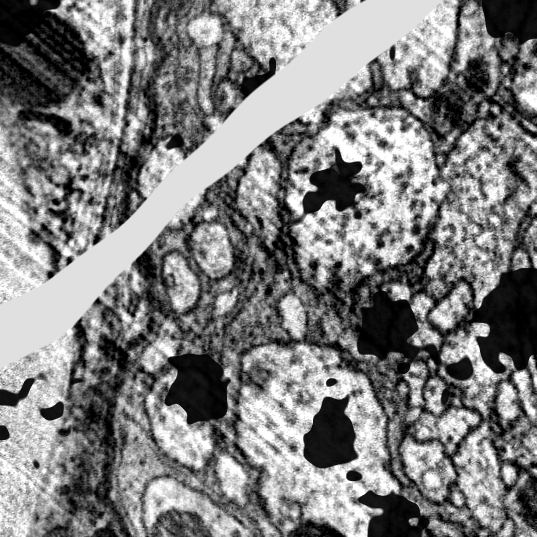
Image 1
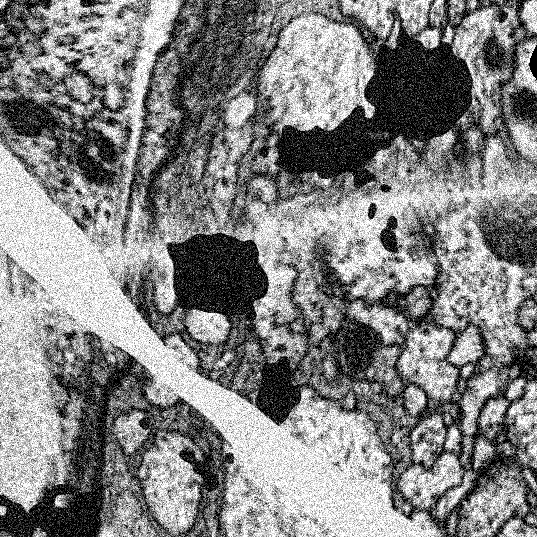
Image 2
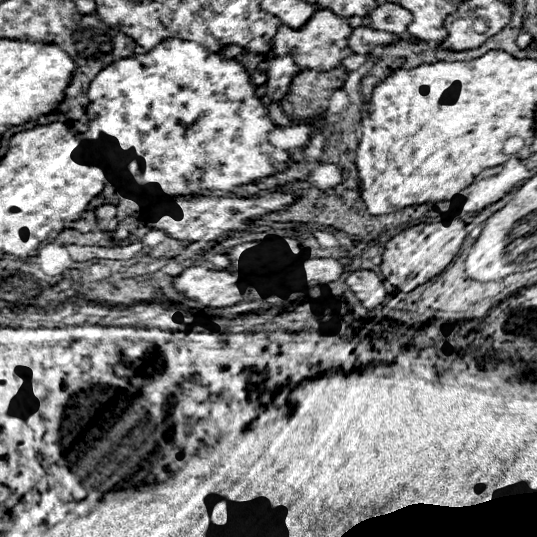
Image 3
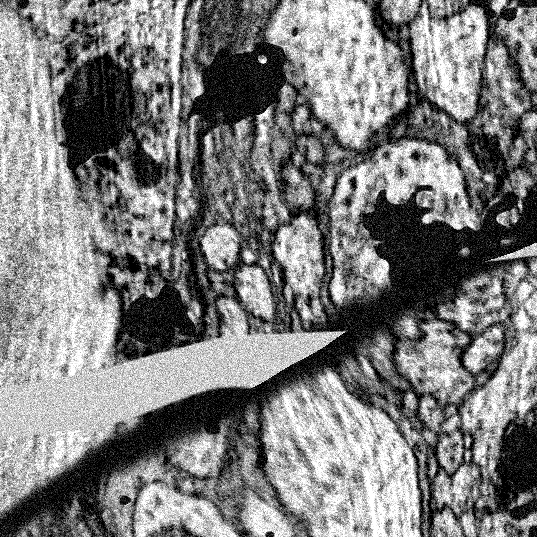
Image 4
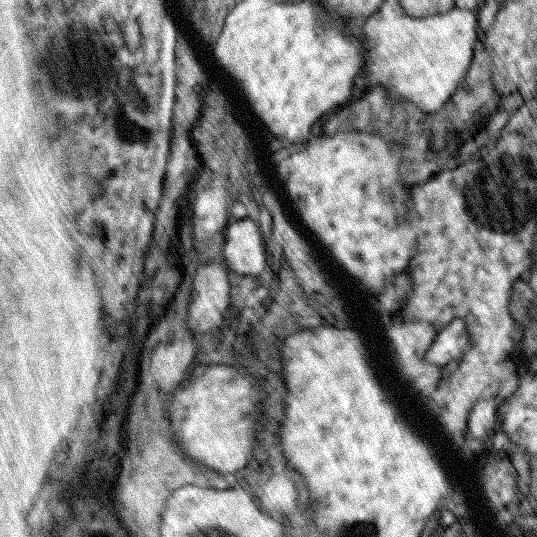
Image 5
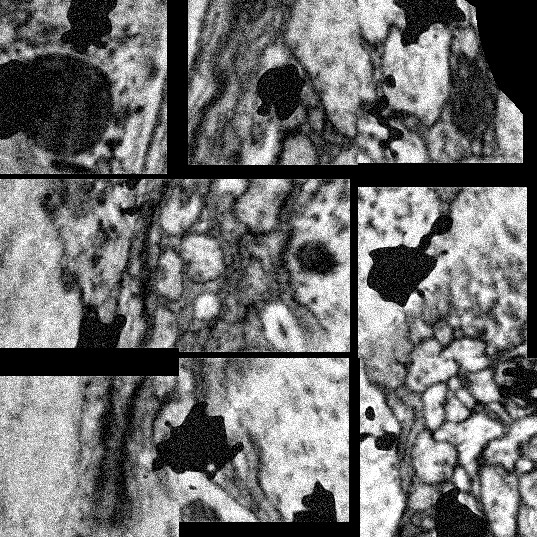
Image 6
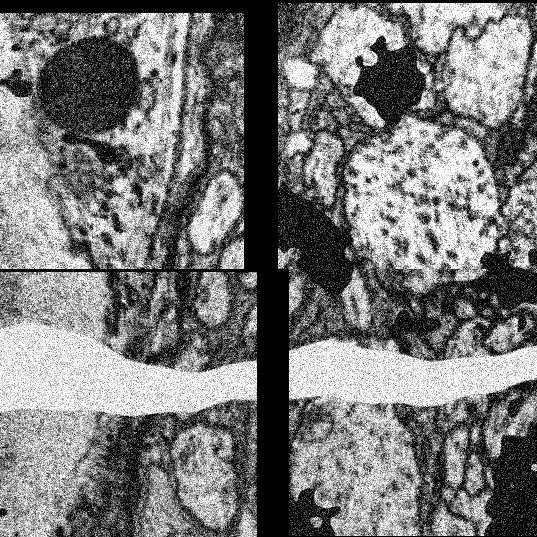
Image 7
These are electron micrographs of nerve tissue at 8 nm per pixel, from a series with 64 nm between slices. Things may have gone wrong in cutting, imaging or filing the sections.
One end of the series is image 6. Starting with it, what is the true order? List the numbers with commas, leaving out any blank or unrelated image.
6, 7, 1, 3, 4, 5, 2

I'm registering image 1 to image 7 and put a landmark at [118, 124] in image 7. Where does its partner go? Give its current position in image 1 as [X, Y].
[70, 99]

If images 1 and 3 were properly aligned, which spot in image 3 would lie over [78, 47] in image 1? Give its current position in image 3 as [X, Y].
[84, 390]

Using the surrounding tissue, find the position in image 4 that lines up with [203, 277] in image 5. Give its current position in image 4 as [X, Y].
[225, 311]

